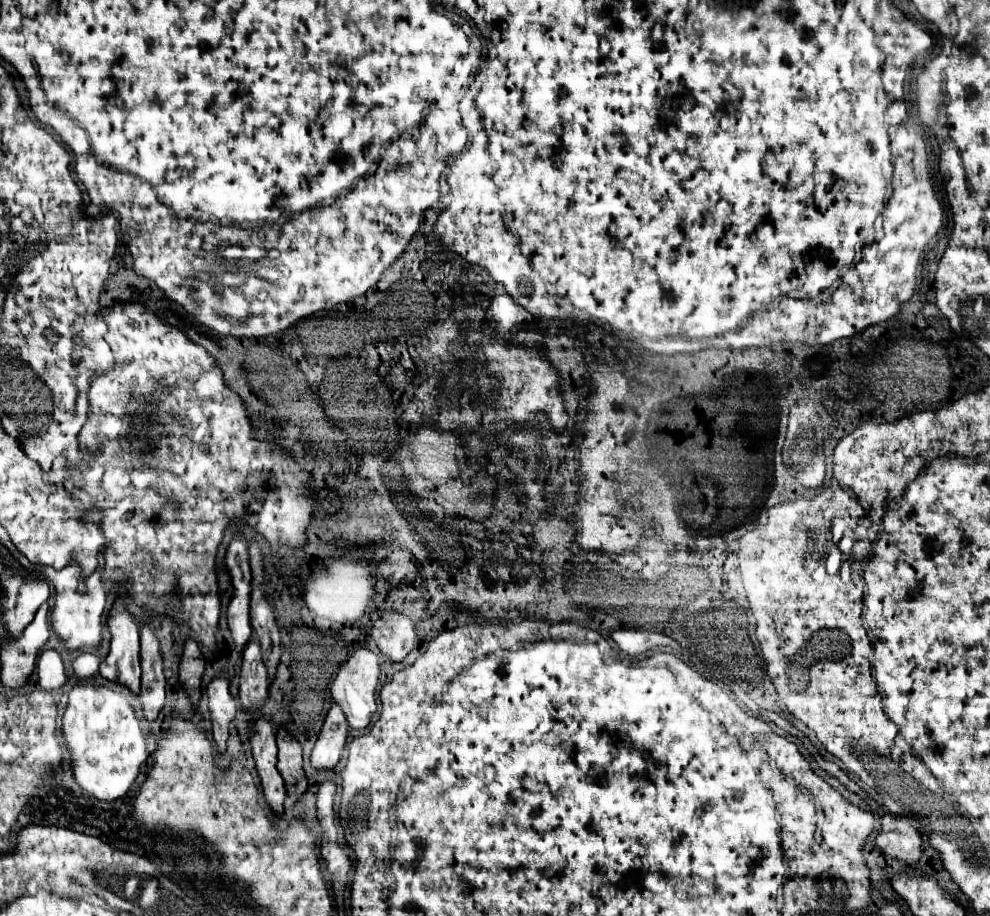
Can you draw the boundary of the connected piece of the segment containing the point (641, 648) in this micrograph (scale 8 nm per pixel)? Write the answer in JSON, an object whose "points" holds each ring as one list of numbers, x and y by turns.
{"points":[[615,630,611,632,611,638,615,640,615,644,619,646,621,652,629,654,629,656,639,656,645,654,657,646,675,646,677,644,659,632,645,632,645,630]]}

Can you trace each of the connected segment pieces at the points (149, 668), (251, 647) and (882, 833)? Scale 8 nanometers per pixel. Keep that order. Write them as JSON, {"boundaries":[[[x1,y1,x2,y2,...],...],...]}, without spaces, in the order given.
{"boundaries":[[[143,622,139,626,141,636,141,704,147,720,155,720,165,704,165,676,163,658,159,652,159,640,153,628]],[[253,634,243,648,241,660,241,682,239,682,239,698,245,710,257,710,267,698,267,668,263,668,263,658,259,656,259,640]],[[881,812,881,830,877,832,875,848,893,858,915,864,921,858,921,836,907,818]]]}

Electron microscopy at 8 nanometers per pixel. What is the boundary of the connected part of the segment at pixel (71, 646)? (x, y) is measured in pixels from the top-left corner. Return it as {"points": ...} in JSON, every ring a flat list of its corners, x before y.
{"points":[[15,548,13,558,19,560,21,566,33,572,43,572,45,578,57,588,57,602,55,602,55,618,51,618,53,630,61,636,67,650,77,650,81,646,99,646,101,640,101,614,105,610,105,588,103,588,103,566,97,568,89,578,81,576,81,568,77,562,69,562,61,570,53,570,49,566,31,564,21,556,21,552]]}

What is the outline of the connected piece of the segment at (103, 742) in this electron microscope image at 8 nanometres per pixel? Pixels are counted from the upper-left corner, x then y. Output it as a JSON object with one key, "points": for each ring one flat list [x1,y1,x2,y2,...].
{"points":[[77,680,69,692,69,704,63,714,63,736,71,750,71,766,77,784,91,796,99,800,117,800,127,794,133,780,137,778,141,766,147,760,145,738,139,728,139,720,135,718,135,710,131,708,127,696,123,692,111,690,109,686,93,684,91,680]]}

